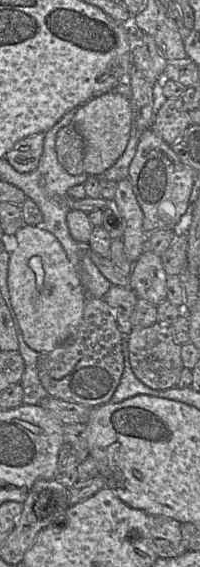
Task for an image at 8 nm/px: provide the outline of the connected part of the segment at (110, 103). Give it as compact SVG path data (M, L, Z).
M108 92L76 108L73 124L85 143L84 172L99 176L115 164L127 146L133 107L131 100L118 92Z

